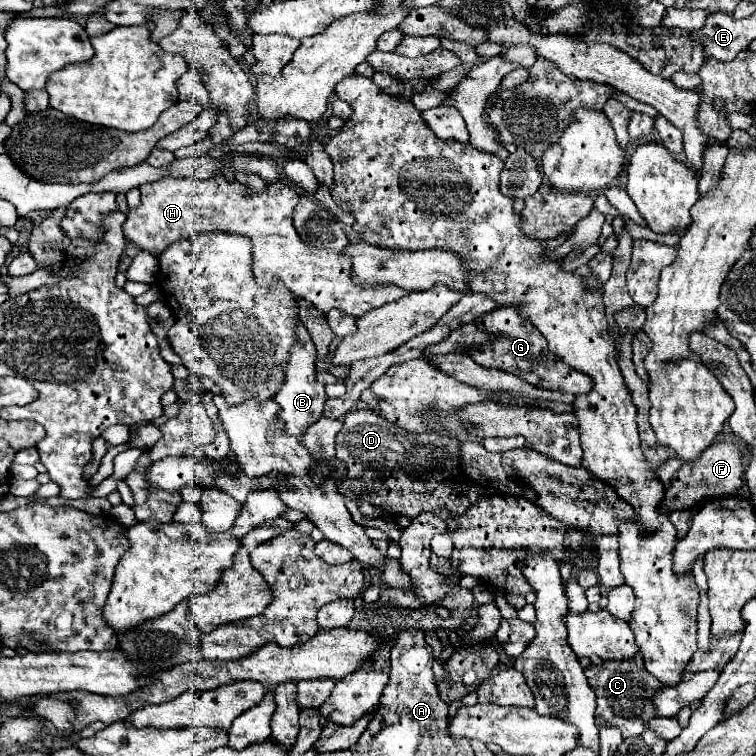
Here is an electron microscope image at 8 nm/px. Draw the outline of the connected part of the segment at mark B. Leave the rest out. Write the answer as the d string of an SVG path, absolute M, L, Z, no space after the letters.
M305 326L297 328L297 336L299 336L299 344L295 344L291 348L291 358L287 364L287 376L285 376L285 384L283 388L275 394L275 402L281 406L277 420L283 424L283 432L287 432L289 436L301 436L311 424L315 424L315 420L319 420L323 416L323 406L327 400L325 394L325 386L317 380L317 372L315 372L315 346L311 342L311 336L307 334Z

